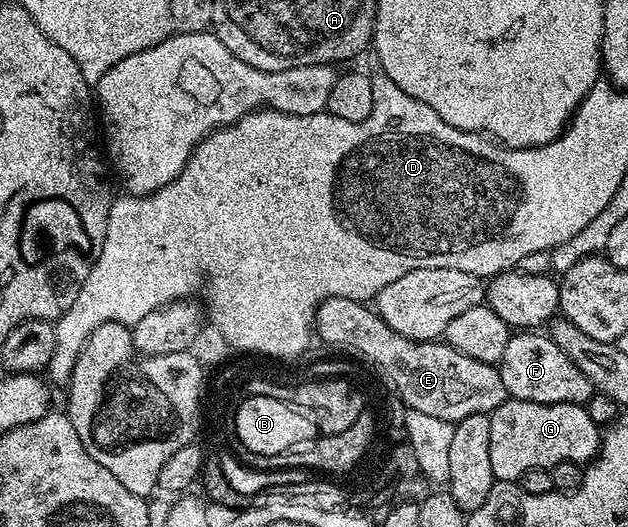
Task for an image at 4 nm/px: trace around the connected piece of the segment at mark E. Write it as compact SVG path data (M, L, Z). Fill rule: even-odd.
M328 298L316 309L315 333L332 346L345 346L369 358L396 390L408 410L427 412L453 424L466 416L491 415L509 397L499 369L491 362L474 360L443 340L415 342L390 328L371 305L349 298Z

